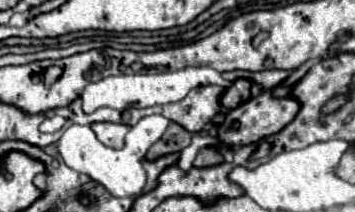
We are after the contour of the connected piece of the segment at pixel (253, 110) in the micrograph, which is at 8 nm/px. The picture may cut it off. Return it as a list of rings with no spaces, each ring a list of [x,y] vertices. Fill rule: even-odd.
[[[264,91],[260,93],[258,97],[254,99],[248,99],[246,103],[238,105],[236,109],[228,111],[226,113],[226,121],[222,123],[222,127],[218,129],[218,143],[220,145],[226,145],[226,147],[238,147],[238,145],[250,145],[250,143],[258,143],[274,133],[278,133],[282,127],[286,127],[298,113],[300,105],[298,101],[294,101],[292,97],[284,97],[284,99],[274,99],[270,95],[270,91]],[[230,119],[236,119],[240,123],[240,127],[236,131],[228,129],[228,123]]]

